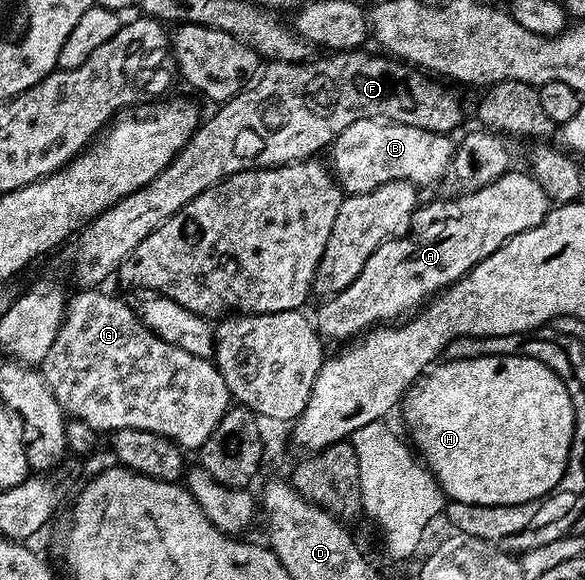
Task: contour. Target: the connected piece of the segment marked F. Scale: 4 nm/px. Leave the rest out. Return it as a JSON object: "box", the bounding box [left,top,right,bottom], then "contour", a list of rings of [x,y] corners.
{"box":[61,49,462,289],"contour":[[[355,49],[322,53],[307,59],[305,63],[267,62],[257,78],[239,95],[225,100],[219,106],[222,108],[211,119],[203,118],[199,122],[198,128],[192,133],[181,153],[152,182],[141,187],[136,193],[124,197],[119,203],[113,203],[109,209],[100,212],[77,232],[78,244],[74,247],[74,255],[66,250],[61,252],[64,266],[70,267],[74,263],[74,279],[79,283],[77,286],[82,289],[101,288],[102,282],[117,272],[124,257],[128,257],[128,253],[132,253],[132,249],[136,249],[136,245],[140,245],[140,241],[144,241],[148,233],[160,229],[160,225],[164,225],[168,217],[184,209],[188,201],[200,197],[200,193],[204,193],[221,179],[227,179],[228,176],[241,171],[283,167],[285,163],[313,159],[319,153],[325,152],[334,139],[344,133],[348,125],[352,125],[352,121],[384,119],[391,123],[412,125],[416,129],[428,129],[441,135],[454,133],[462,123],[462,103],[458,100],[457,93],[449,91],[445,82],[431,77],[425,70],[397,58],[382,55],[369,55],[366,49]]]}

